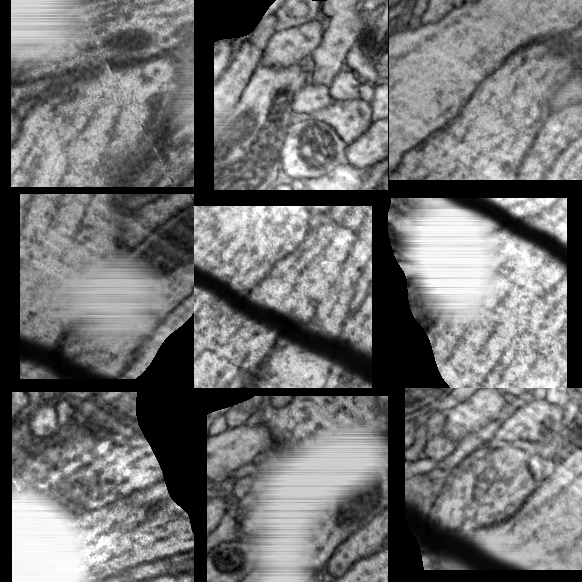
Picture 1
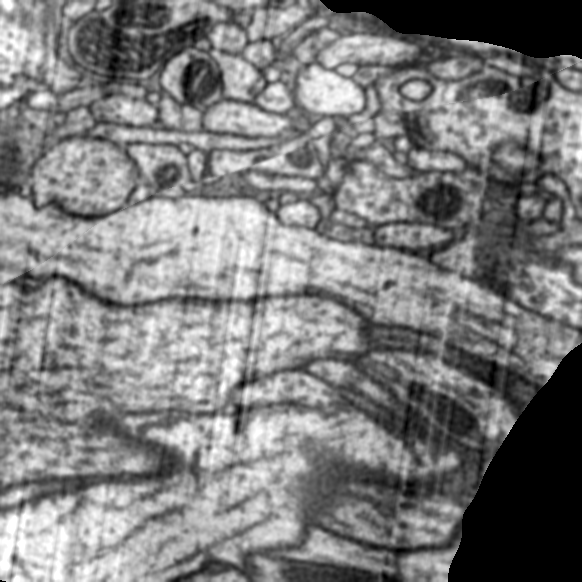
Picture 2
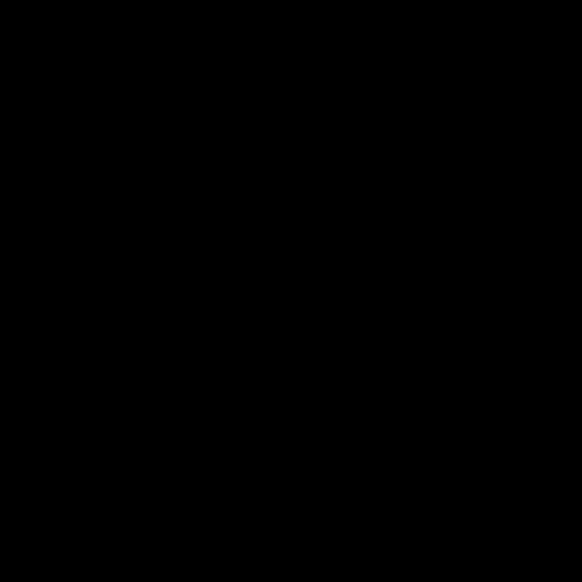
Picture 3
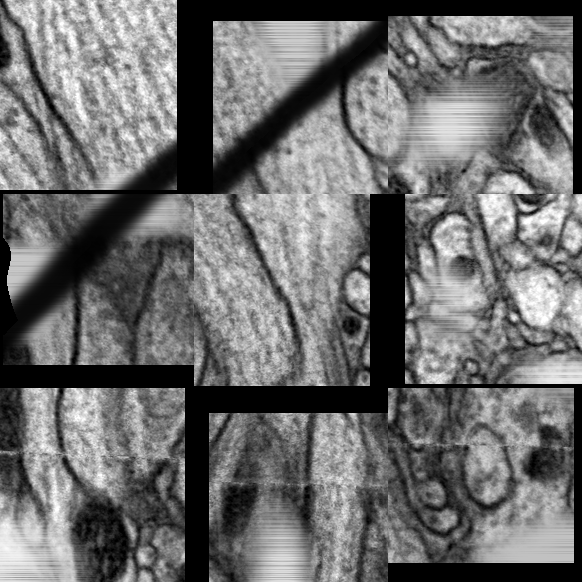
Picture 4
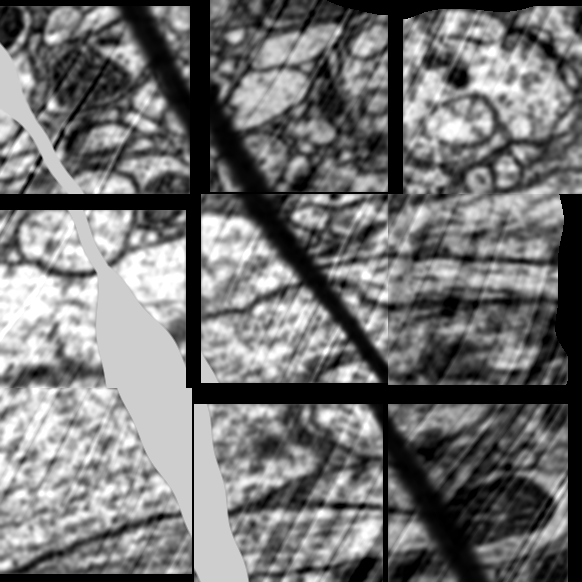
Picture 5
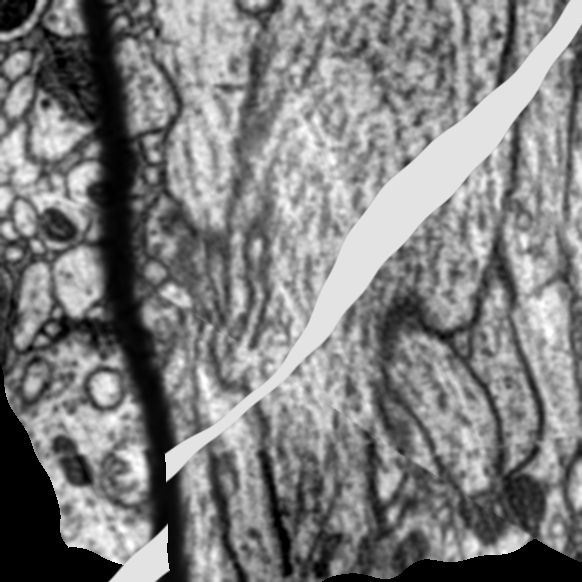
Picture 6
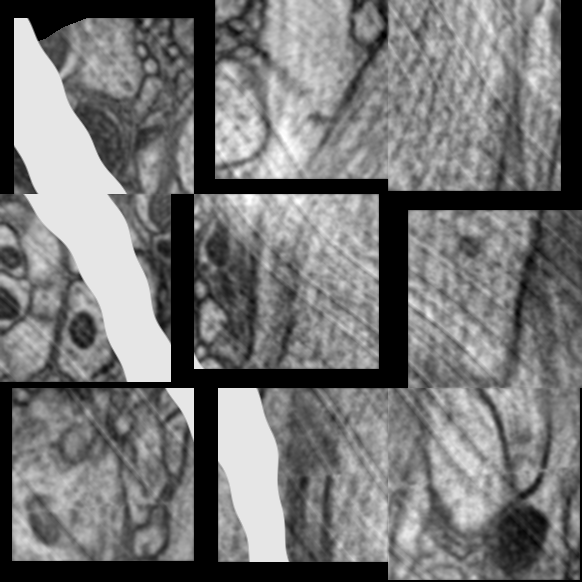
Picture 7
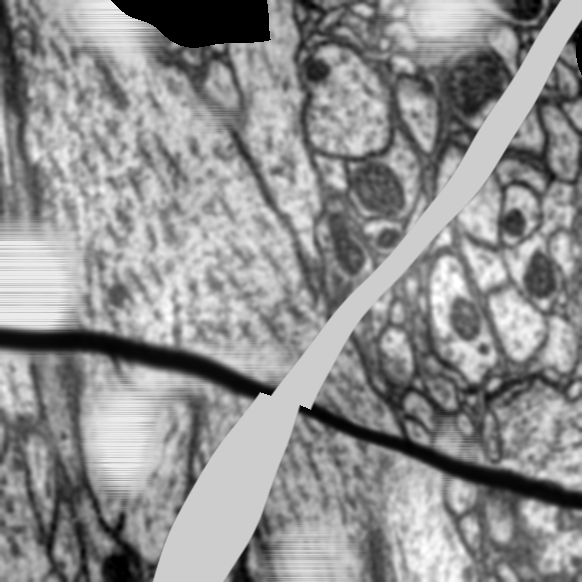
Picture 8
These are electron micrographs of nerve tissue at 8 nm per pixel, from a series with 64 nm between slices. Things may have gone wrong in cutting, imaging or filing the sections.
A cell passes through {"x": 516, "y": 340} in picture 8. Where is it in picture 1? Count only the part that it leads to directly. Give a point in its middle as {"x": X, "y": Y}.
{"x": 217, "y": 457}

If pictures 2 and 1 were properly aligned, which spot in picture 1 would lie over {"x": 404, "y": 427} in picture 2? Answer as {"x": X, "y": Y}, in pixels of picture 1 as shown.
{"x": 101, "y": 85}

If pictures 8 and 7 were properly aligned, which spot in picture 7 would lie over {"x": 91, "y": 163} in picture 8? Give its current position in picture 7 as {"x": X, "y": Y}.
{"x": 447, "y": 101}

